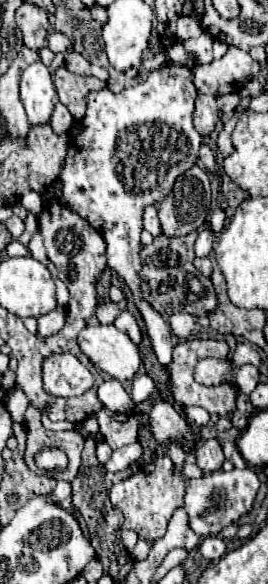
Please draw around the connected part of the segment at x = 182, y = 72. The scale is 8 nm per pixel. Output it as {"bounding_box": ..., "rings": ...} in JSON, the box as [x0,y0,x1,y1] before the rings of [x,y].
{"bounding_box":[60,65,204,367],"rings":[[[166,65],[164,69],[150,73],[144,83],[124,89],[122,93],[114,95],[108,89],[90,91],[86,97],[86,117],[80,135],[74,139],[72,147],[76,151],[68,151],[60,181],[62,181],[62,195],[70,209],[74,209],[82,219],[86,219],[106,241],[108,253],[108,267],[114,269],[130,287],[136,307],[142,313],[146,323],[148,337],[152,339],[154,353],[158,361],[168,367],[172,363],[172,329],[166,321],[138,295],[138,251],[142,249],[140,233],[142,233],[142,211],[148,205],[164,201],[170,193],[178,175],[186,173],[198,161],[198,149],[204,143],[204,137],[192,125],[194,117],[194,101],[196,101],[196,87],[192,83],[192,69],[190,67],[174,67]]]}

